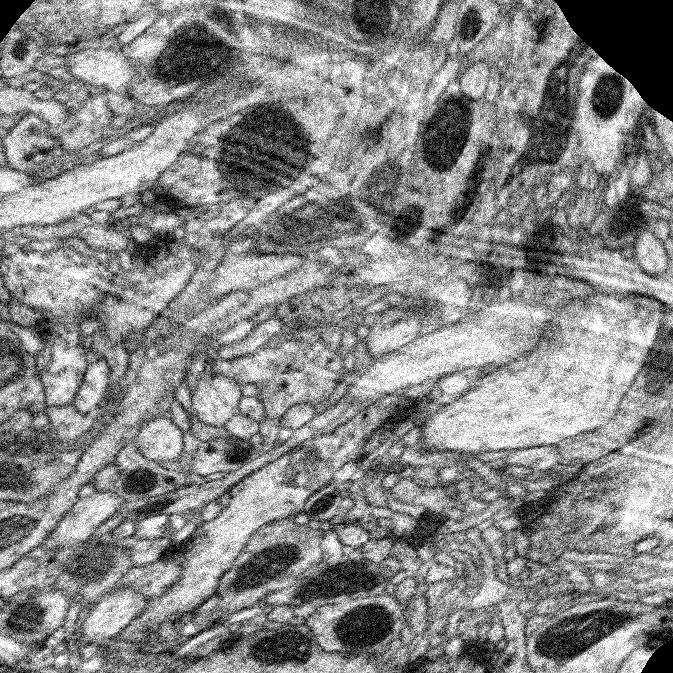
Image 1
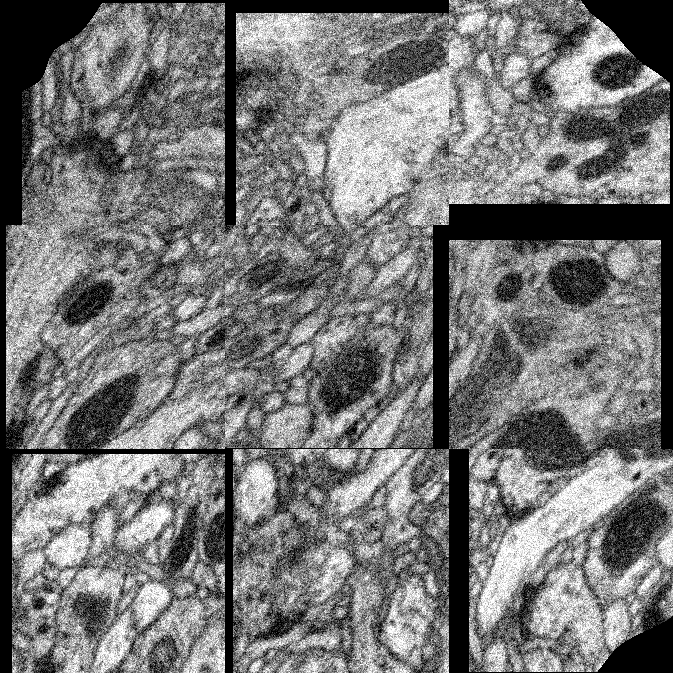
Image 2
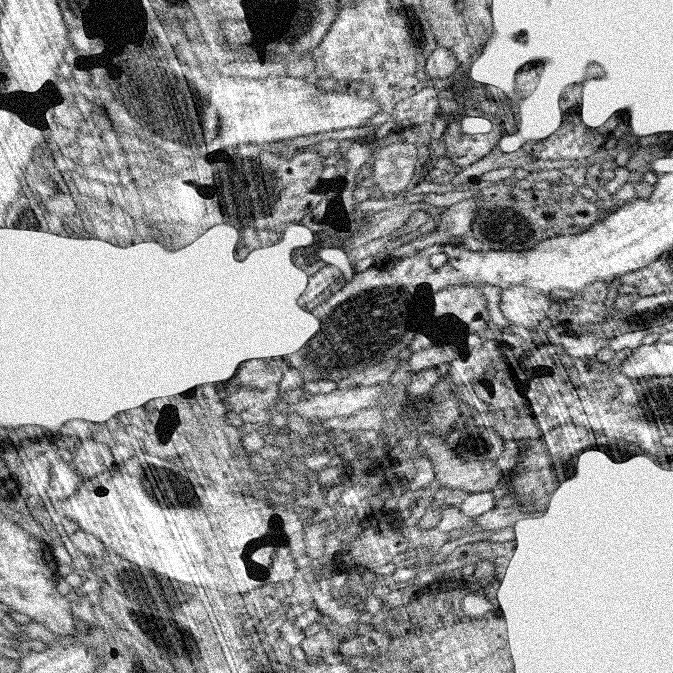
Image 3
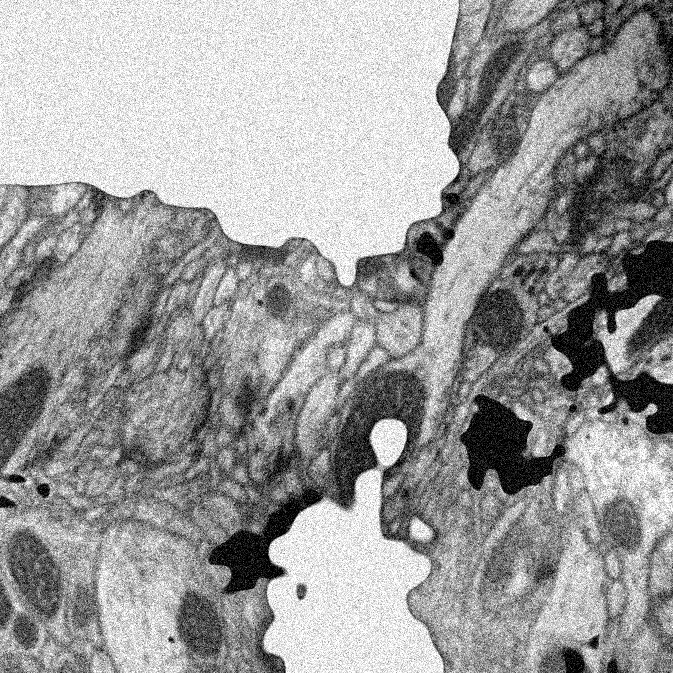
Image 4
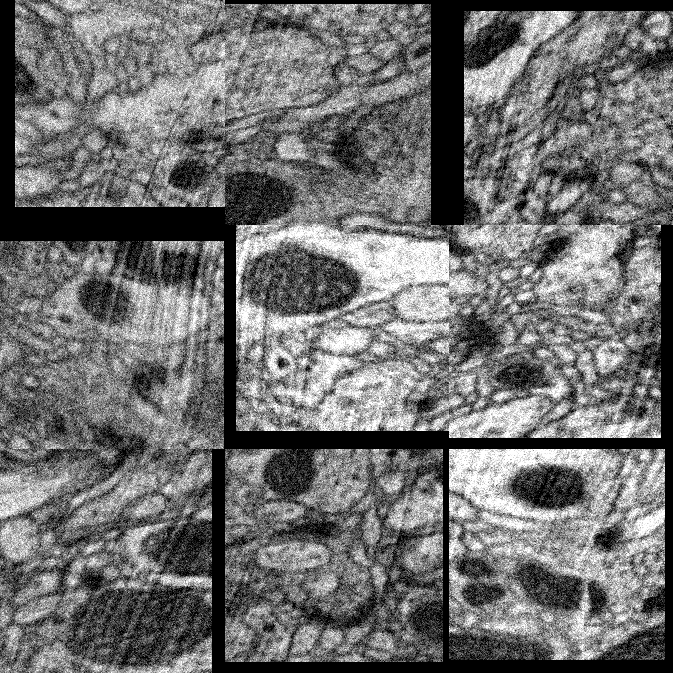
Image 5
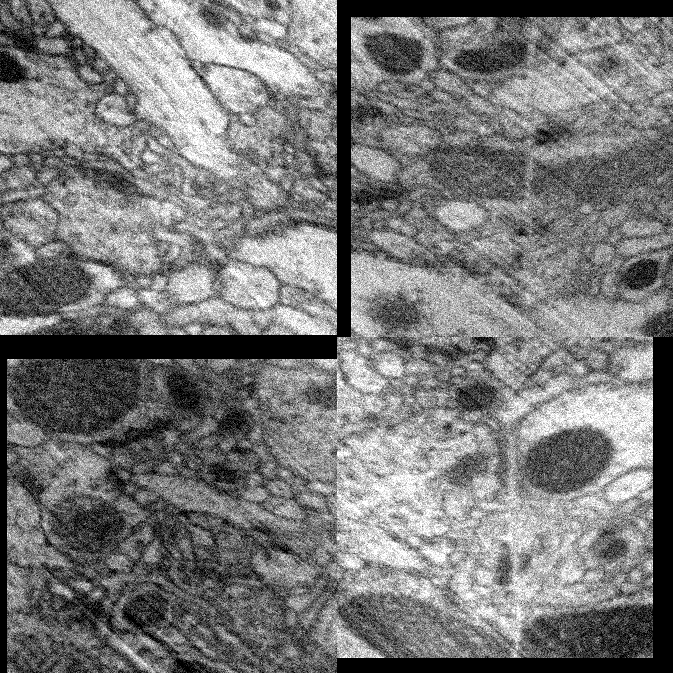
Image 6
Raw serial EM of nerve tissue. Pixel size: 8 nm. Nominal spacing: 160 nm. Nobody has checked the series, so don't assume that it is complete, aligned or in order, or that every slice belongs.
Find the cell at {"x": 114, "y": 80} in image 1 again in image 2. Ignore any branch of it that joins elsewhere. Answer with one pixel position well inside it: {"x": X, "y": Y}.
{"x": 615, "y": 627}

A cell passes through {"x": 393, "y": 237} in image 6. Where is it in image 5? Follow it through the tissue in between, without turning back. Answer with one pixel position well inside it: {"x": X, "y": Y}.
{"x": 256, "y": 225}

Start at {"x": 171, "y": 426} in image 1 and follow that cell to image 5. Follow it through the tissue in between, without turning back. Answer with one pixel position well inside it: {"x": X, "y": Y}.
{"x": 19, "y": 541}

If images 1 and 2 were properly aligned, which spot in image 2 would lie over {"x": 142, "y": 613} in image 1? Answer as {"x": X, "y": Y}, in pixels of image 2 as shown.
{"x": 76, "y": 509}

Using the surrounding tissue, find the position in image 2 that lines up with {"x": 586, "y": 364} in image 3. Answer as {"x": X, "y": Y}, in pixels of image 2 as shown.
{"x": 180, "y": 482}

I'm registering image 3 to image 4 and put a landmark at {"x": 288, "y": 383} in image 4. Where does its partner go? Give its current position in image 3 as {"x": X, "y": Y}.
{"x": 400, "y": 421}

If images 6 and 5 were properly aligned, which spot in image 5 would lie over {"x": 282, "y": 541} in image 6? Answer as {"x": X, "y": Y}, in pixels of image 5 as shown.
{"x": 378, "y": 110}

